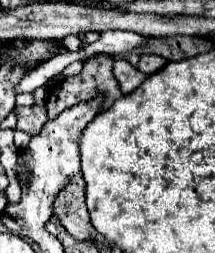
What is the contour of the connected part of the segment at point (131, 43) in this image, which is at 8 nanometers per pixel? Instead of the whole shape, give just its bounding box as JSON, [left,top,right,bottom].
[89,31,147,55]

